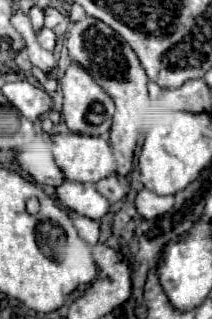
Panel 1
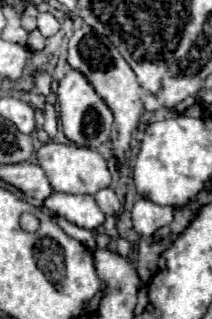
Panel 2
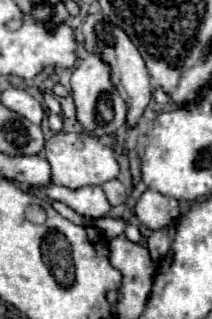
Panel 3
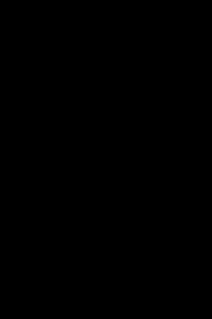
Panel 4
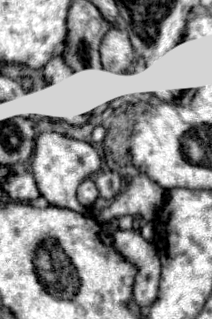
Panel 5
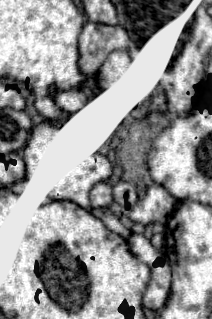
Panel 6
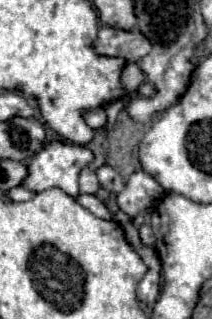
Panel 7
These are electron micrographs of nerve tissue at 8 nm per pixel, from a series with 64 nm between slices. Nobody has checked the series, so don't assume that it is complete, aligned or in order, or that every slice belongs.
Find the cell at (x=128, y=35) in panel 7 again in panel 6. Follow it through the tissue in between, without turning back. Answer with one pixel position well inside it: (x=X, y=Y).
(x=96, y=43)

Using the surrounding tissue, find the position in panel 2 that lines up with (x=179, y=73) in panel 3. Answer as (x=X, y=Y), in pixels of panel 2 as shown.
(x=168, y=80)

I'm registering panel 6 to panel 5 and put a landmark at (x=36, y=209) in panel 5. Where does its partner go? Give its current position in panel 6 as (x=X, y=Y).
(x=45, y=208)

